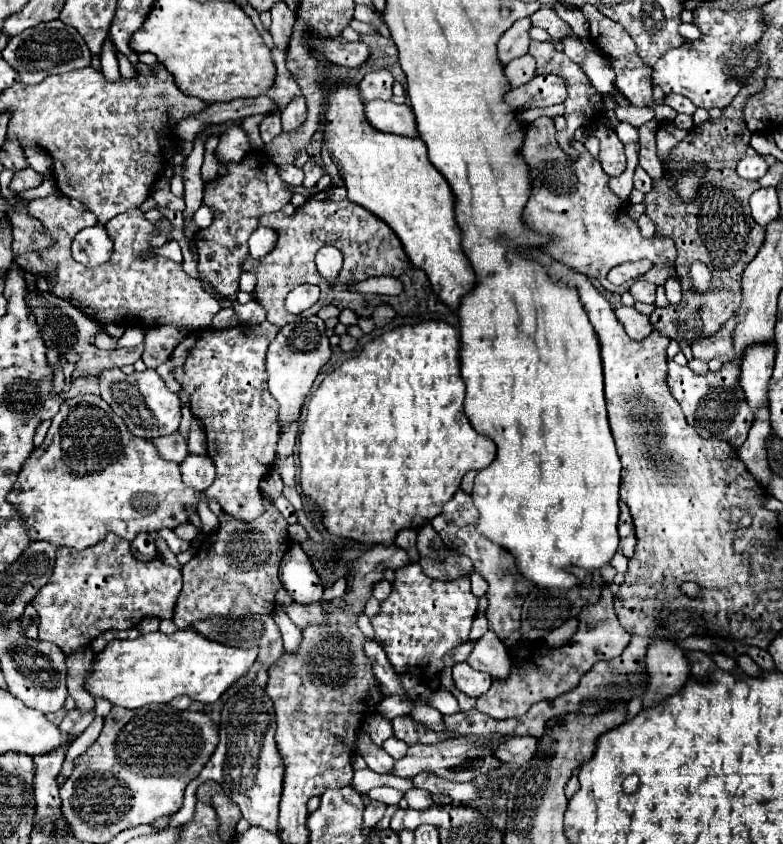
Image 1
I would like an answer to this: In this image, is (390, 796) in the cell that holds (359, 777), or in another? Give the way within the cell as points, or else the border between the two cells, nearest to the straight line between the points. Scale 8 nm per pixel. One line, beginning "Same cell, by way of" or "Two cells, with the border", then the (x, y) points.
Two cells, with the border (367, 795), (368, 792), (370, 792), (370, 790), (373, 790), (377, 787), (397, 788), (398, 790), (401, 790), (403, 793), (405, 793)

